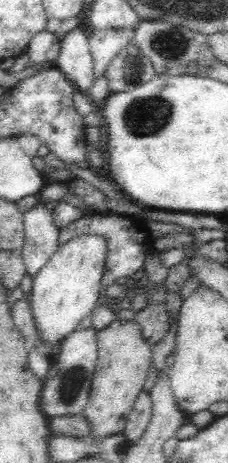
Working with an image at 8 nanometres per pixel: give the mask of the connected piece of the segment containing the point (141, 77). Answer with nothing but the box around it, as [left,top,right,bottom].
[104,34,157,93]

